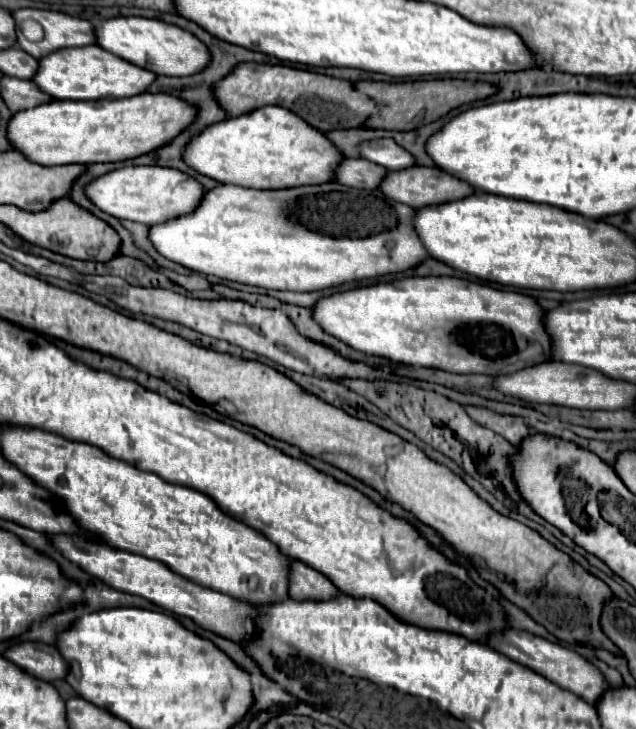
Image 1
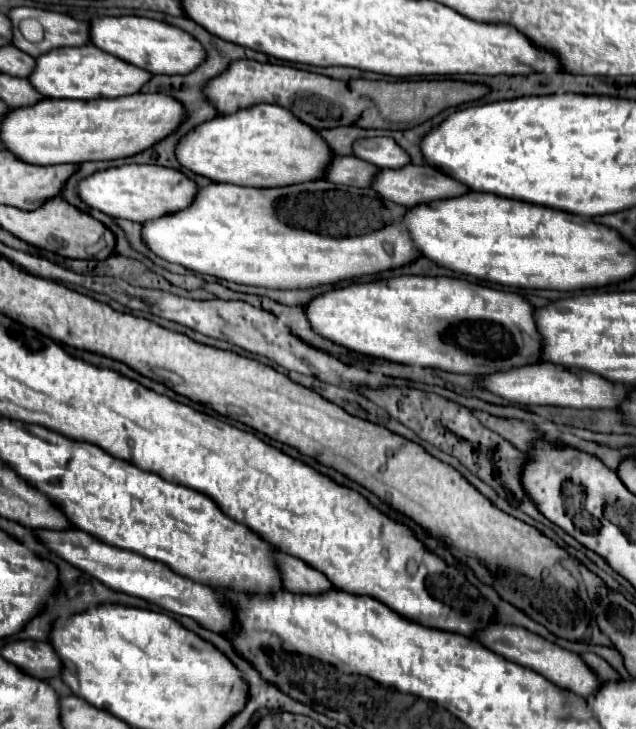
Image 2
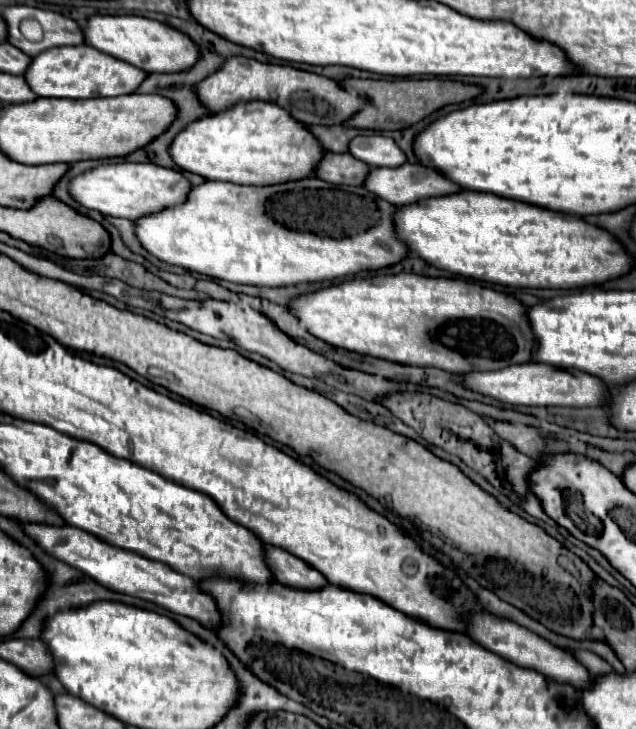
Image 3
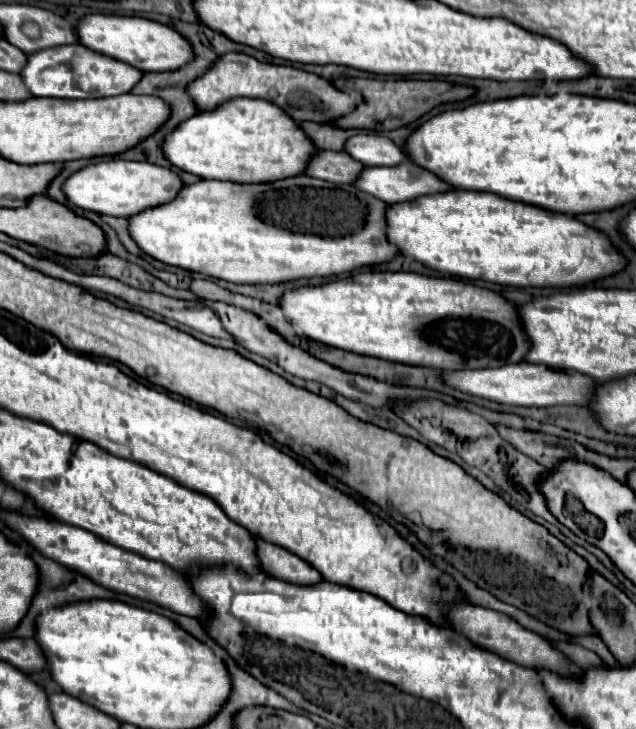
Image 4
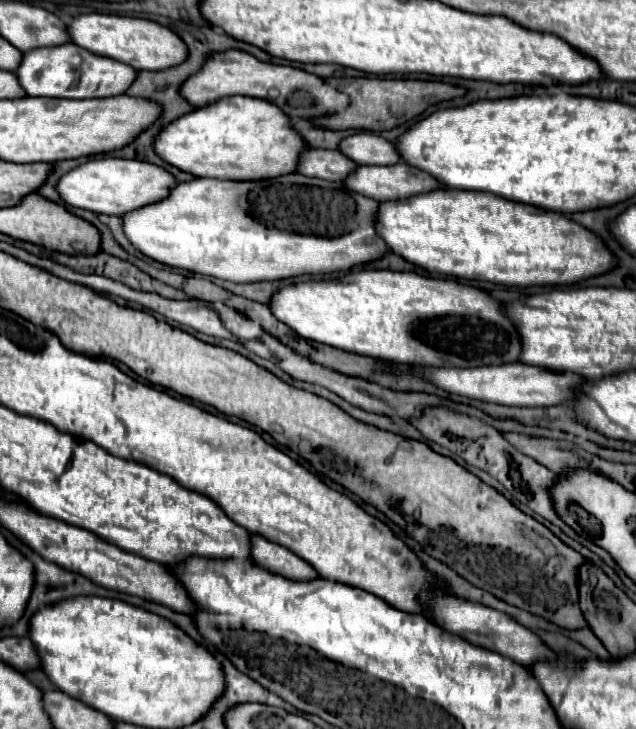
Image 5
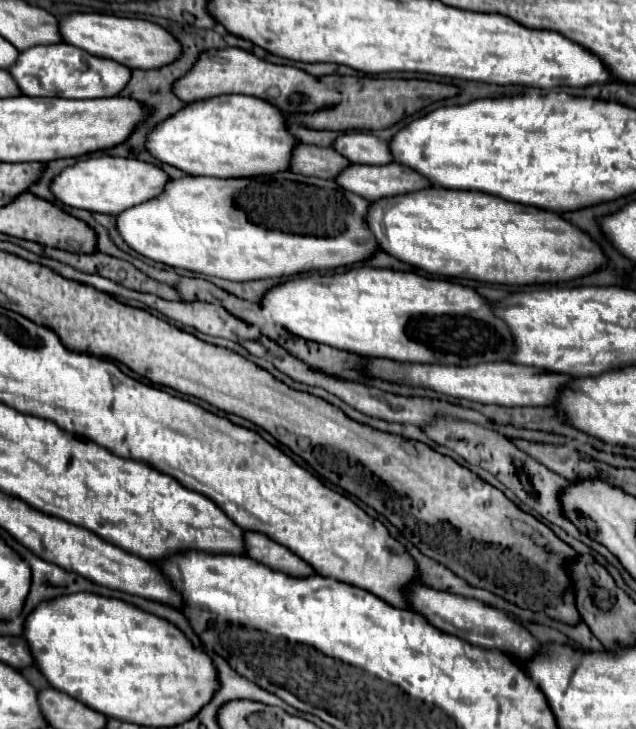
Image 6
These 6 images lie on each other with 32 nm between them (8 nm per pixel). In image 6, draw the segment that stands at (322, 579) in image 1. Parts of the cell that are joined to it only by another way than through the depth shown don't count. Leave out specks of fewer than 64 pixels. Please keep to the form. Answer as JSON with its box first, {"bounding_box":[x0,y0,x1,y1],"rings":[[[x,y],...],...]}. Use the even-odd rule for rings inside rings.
{"bounding_box":[246,532,314,576],"rings":[[[246,532],[248,556],[272,570],[280,570],[290,576],[312,576],[314,568],[290,552],[286,546],[272,542],[268,536],[258,532]]]}

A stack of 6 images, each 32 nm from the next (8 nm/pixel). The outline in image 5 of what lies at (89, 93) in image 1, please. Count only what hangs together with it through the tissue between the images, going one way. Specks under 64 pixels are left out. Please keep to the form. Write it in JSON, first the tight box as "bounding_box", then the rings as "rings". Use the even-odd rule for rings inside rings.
{"bounding_box":[16,44,138,98],"rings":[[[62,44],[50,48],[36,48],[24,54],[24,62],[16,70],[20,84],[28,96],[52,96],[52,98],[104,98],[118,96],[132,86],[138,70],[124,66],[116,60],[92,54],[76,44]]]}

